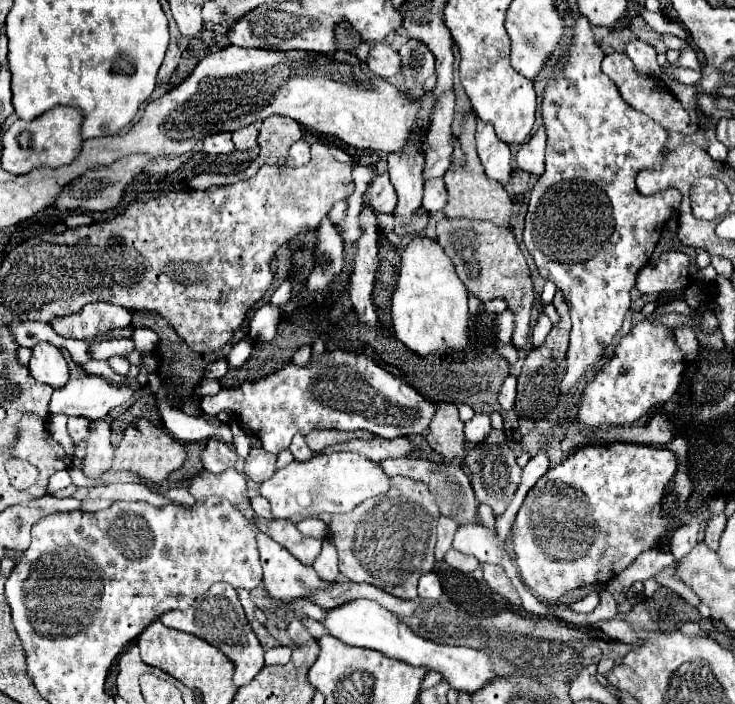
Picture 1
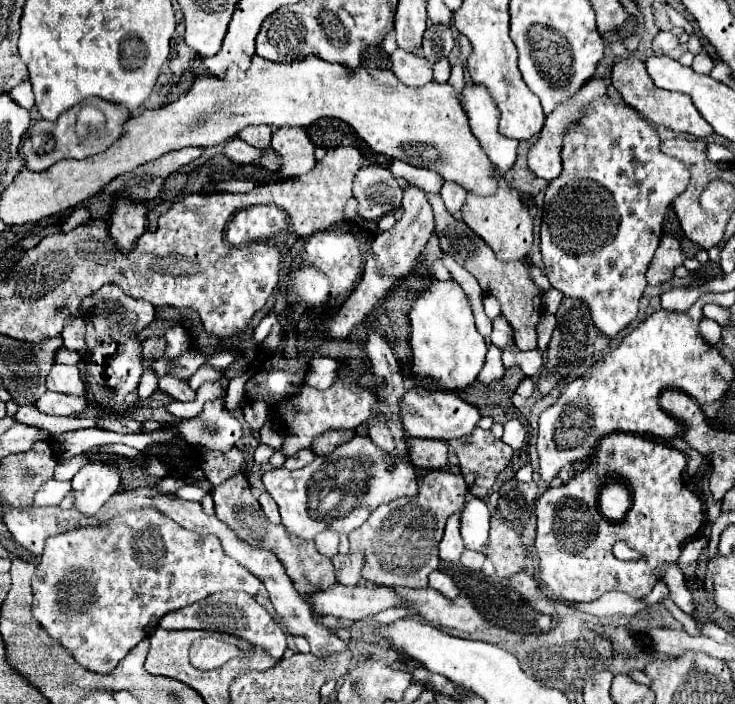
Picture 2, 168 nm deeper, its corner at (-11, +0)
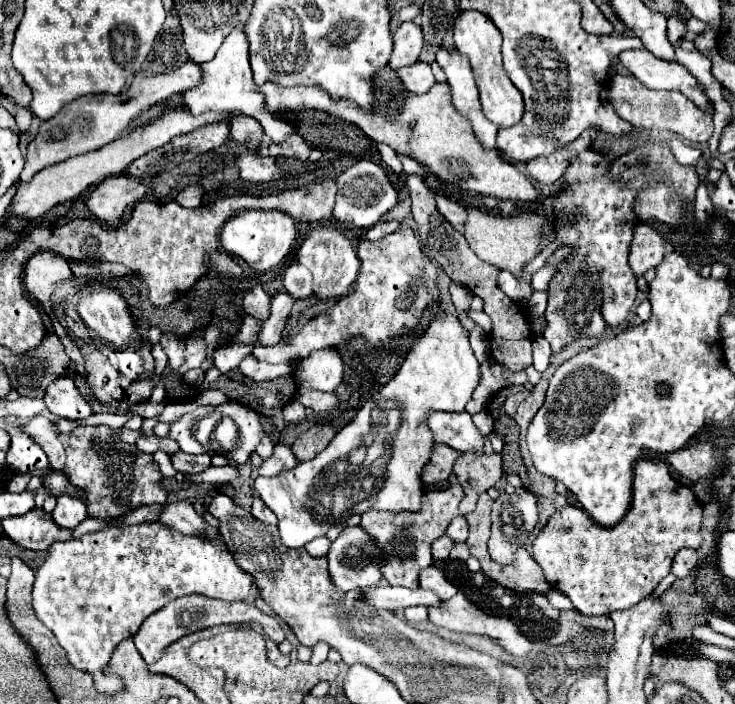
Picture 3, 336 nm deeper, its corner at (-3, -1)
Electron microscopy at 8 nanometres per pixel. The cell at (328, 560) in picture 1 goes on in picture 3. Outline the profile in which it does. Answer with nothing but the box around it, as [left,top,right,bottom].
[326,527,382,591]

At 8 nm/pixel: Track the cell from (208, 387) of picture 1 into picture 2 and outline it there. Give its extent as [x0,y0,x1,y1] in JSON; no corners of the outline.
[158,376,196,402]

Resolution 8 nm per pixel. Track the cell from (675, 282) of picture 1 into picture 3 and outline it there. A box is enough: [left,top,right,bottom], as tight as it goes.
[630,223,674,277]

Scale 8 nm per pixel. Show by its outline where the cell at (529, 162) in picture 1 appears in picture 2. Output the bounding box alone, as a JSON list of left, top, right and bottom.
[528,78,608,180]

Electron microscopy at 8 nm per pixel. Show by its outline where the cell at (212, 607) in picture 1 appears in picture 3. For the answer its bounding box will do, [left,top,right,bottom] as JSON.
[134,595,284,665]

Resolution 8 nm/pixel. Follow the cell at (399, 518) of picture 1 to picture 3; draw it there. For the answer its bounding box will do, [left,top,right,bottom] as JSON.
[360,483,462,589]

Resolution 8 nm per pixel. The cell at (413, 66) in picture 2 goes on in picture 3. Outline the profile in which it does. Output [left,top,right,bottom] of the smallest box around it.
[396,61,436,93]

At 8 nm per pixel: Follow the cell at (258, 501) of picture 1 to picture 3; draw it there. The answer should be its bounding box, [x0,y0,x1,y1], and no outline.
[252,497,276,525]

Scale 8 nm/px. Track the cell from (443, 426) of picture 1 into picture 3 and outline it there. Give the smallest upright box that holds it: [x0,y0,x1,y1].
[454,453,502,517]

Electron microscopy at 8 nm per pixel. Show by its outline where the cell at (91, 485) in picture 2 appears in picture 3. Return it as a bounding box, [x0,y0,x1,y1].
[52,495,88,529]

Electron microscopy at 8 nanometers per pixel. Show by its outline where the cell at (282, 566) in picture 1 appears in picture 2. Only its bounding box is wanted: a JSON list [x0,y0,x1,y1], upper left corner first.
[308,584,406,620]

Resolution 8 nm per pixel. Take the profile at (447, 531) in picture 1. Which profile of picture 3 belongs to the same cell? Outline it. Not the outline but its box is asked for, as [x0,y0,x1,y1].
[432,535,454,559]

